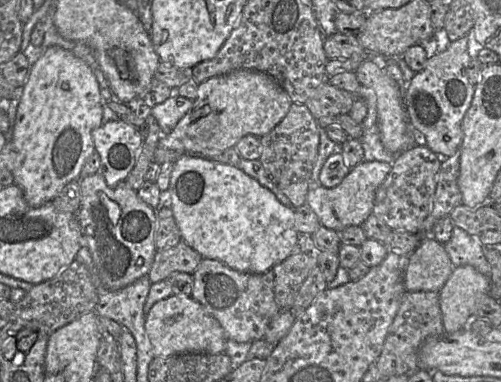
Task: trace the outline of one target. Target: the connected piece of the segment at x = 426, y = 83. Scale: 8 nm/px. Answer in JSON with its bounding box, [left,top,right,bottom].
[404,35,475,158]

